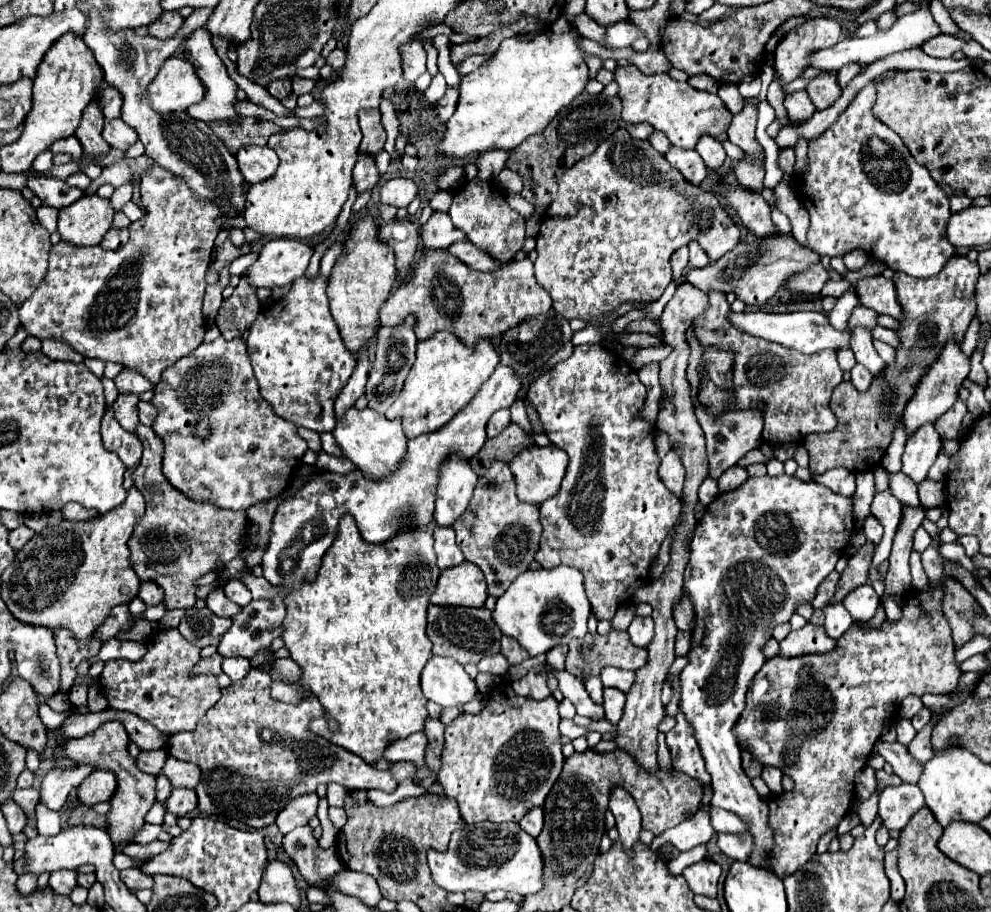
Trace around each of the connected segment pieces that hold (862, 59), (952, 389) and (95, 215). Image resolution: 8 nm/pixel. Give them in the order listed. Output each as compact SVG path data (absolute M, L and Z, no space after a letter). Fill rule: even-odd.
M926 6L926 8L920 8L920 10L912 12L912 14L900 16L898 22L886 32L878 32L878 34L874 34L870 38L846 38L840 44L836 44L834 48L816 50L816 52L812 52L808 56L808 64L812 68L818 68L818 70L840 70L848 62L858 62L858 64L862 64L862 68L866 68L868 64L872 64L872 62L876 62L880 58L886 58L888 54L908 50L912 46L922 46L926 40L934 38L938 34L942 34L942 30L934 22L934 18L932 18L932 14L930 14L930 10Z
M948 340L942 354L938 356L938 360L926 370L924 378L920 380L920 384L916 388L916 394L906 404L906 410L904 410L906 432L910 434L912 430L916 430L918 426L922 426L926 422L936 422L948 408L952 408L956 398L958 398L960 384L968 376L968 372L970 372L970 358L962 352L960 344L956 344L954 340Z
M82 196L74 204L58 210L58 232L62 240L76 246L96 246L108 232L114 210L106 198Z

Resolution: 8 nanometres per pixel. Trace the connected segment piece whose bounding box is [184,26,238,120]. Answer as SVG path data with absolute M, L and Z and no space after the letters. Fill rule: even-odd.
M198 28L194 30L188 40L186 40L186 48L184 48L184 56L186 60L196 68L196 74L200 76L200 80L204 82L206 86L206 96L200 104L194 104L192 108L188 108L188 114L192 118L200 118L200 120L236 120L238 114L234 110L234 104L236 104L236 90L238 86L228 78L226 74L226 66L222 64L222 60L218 58L212 42L210 42L210 34L206 32L206 28Z

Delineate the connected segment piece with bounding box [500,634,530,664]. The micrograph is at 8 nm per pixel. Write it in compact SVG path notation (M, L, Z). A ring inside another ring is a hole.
M502 636L500 640L500 654L510 662L510 664L520 664L522 660L530 658L524 648L520 648L520 644L516 644L516 640L512 640L512 636Z

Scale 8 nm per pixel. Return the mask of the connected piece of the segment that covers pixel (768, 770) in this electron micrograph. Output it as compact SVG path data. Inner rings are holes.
M764 766L762 772L762 780L768 784L768 788L772 790L772 796L782 796L784 788L782 788L782 772L774 766Z

